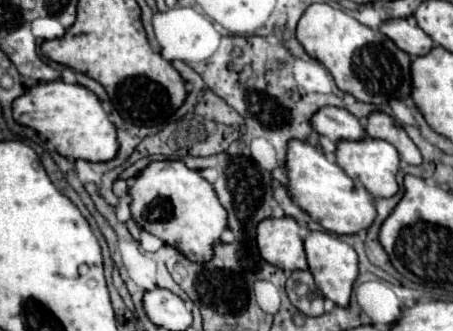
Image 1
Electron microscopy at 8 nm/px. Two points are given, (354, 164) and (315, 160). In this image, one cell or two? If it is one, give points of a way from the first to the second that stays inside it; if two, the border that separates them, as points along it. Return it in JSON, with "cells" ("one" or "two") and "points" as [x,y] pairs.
{"cells":"two","points":[[337,162],[337,165],[351,179],[356,179],[360,181],[360,184],[363,184],[363,187],[374,197],[374,200]]}

